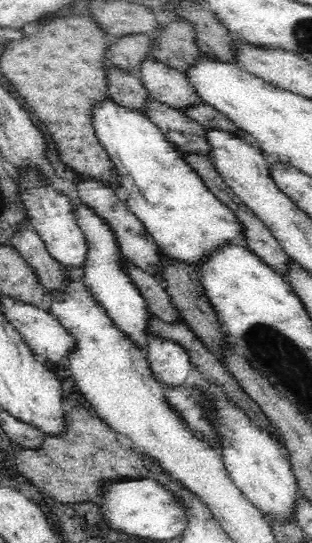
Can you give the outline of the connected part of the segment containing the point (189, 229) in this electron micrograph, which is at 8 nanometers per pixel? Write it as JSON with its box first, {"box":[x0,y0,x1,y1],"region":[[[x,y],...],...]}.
{"box":[95,65,249,268],"region":[[[109,65],[108,91],[111,99],[95,108],[96,135],[119,172],[121,186],[127,190],[125,206],[153,236],[162,254],[185,266],[200,268],[223,247],[241,245],[249,249],[244,242],[245,226],[237,214],[213,195],[184,154],[146,116],[146,102],[151,96],[138,75]]]}

